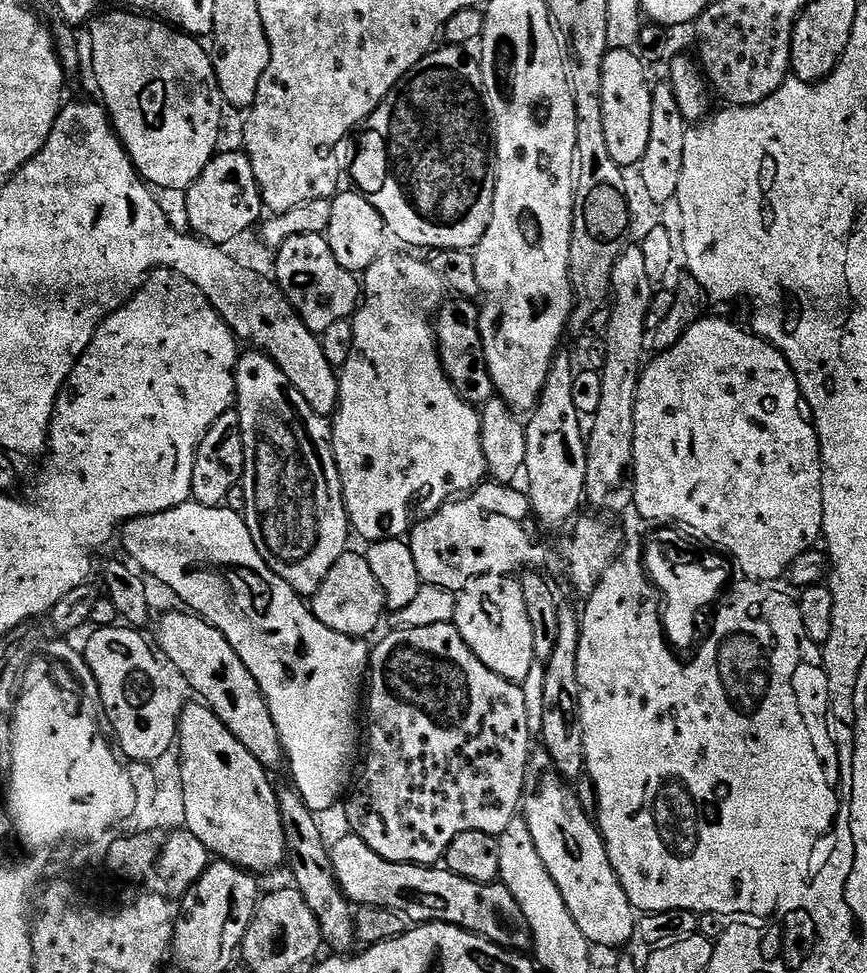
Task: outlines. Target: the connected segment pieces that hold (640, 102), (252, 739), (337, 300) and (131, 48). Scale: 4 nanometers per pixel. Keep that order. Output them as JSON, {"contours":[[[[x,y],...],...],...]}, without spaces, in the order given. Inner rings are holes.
{"contours":[[[[609,48],[602,62],[602,118],[606,126],[606,150],[610,150],[610,158],[614,158],[614,162],[621,168],[639,164],[646,154],[646,142],[650,142],[653,85],[648,84],[648,72],[639,58],[641,59],[633,49]]],[[[188,610],[168,612],[160,620],[156,628],[155,643],[160,643],[159,651],[164,651],[163,659],[173,664],[184,675],[184,680],[197,692],[199,699],[212,709],[214,714],[258,758],[265,770],[273,770],[285,763],[284,747],[278,734],[278,726],[274,726],[274,718],[270,714],[270,706],[250,670],[238,658],[234,646],[226,642],[226,638],[213,624],[208,624],[199,616]]],[[[311,232],[286,238],[275,256],[274,279],[284,291],[284,297],[305,320],[313,325],[320,324],[319,327],[325,329],[334,322],[349,319],[355,313],[362,296],[361,285],[357,277],[346,271],[338,258],[334,258],[334,250],[330,250],[327,235]]],[[[136,10],[119,11],[105,11],[90,24],[92,72],[100,87],[99,99],[107,108],[116,135],[120,137],[141,178],[157,189],[169,188],[172,192],[183,193],[199,178],[202,170],[206,170],[218,151],[216,143],[220,140],[220,123],[224,120],[226,105],[214,74],[212,57],[197,37],[189,36],[159,18]]]]}

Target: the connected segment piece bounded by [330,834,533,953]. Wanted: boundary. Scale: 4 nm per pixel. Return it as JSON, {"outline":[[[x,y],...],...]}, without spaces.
{"outline":[[[347,835],[333,843],[330,851],[332,873],[353,905],[391,908],[409,921],[421,924],[453,924],[513,952],[523,953],[533,947],[530,922],[504,884],[479,884],[449,872],[444,866],[395,864],[374,854],[360,836]]]}

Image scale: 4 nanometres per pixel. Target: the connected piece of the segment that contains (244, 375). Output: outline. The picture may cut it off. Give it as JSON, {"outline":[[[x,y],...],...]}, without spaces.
{"outline":[[[248,350],[245,356],[243,353],[237,359],[234,411],[240,416],[242,442],[244,443],[244,479],[242,481],[244,508],[242,507],[242,515],[254,538],[254,546],[258,546],[258,554],[262,554],[262,558],[268,563],[270,570],[274,570],[274,574],[278,574],[278,578],[286,581],[295,592],[314,593],[326,578],[326,574],[330,574],[334,562],[338,562],[338,558],[342,558],[342,554],[349,551],[350,548],[350,544],[348,544],[348,536],[350,537],[348,511],[344,505],[344,491],[338,474],[338,466],[332,453],[332,430],[329,421],[314,411],[310,402],[306,402],[306,398],[302,398],[302,394],[298,394],[298,390],[290,382],[290,378],[286,378],[286,374],[282,374],[280,367],[266,353],[259,350]]]}

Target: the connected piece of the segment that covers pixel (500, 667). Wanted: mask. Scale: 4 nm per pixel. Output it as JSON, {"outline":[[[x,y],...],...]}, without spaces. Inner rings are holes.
{"outline":[[[490,574],[471,580],[457,595],[454,623],[456,629],[462,634],[466,646],[470,646],[472,653],[487,668],[494,670],[494,674],[513,682],[523,682],[530,673],[530,668],[536,661],[534,626],[530,626],[530,614],[526,614],[526,598],[520,589],[519,579],[513,578],[511,575]]]}

